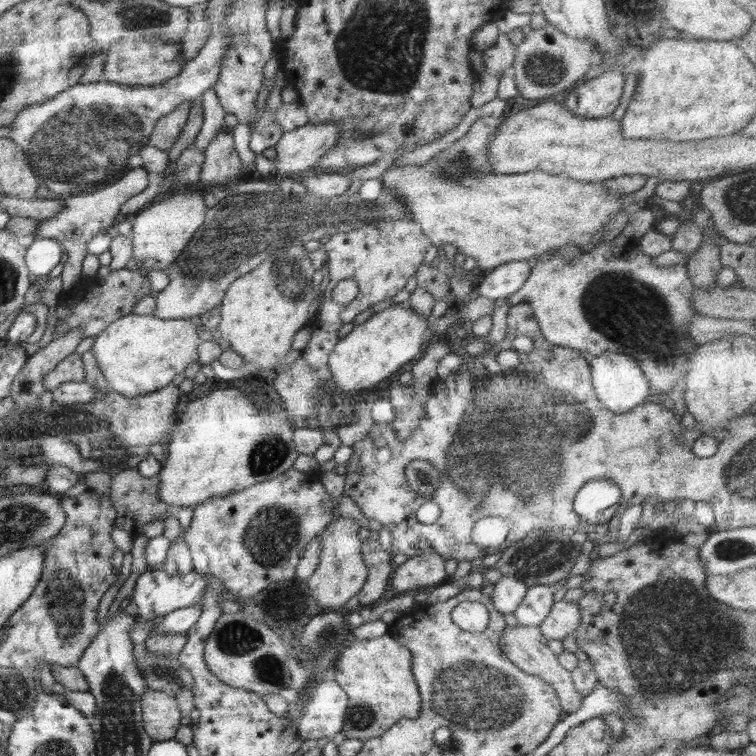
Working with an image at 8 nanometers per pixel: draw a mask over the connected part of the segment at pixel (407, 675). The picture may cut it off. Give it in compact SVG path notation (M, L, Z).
M386 634L368 640L356 640L341 651L334 664L334 680L347 695L347 710L342 726L346 739L365 743L380 737L403 719L413 719L420 710L420 694L414 680L412 655L405 646Z

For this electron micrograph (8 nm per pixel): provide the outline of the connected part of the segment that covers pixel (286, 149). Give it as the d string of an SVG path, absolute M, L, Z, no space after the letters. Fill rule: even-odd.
M308 123L284 133L276 144L274 173L285 180L312 171L315 164L337 145L340 133L334 123Z

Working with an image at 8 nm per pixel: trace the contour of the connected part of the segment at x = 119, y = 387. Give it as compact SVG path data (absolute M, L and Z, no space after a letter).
M128 314L113 324L110 324L101 334L96 335L90 351L93 352L96 362L110 385L111 391L125 397L148 394L167 384L178 374L186 372L187 367L199 360L198 347L202 340L198 335L198 328L188 319L161 320L151 314Z

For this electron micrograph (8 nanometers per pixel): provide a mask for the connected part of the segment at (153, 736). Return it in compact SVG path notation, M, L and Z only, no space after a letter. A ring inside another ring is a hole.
M148 691L142 696L145 732L153 743L174 739L181 728L181 711L174 696L161 691Z

